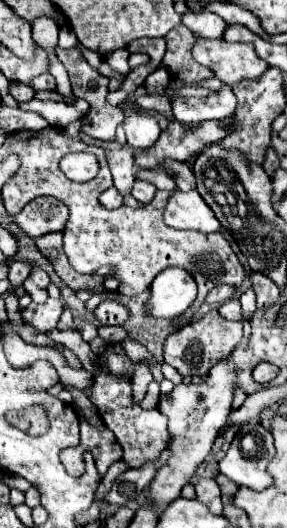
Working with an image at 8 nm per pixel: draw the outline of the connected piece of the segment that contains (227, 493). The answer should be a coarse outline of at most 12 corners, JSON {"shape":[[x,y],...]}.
{"shape":[[222,473],[216,483],[222,491],[222,503],[232,503],[238,485]]}

